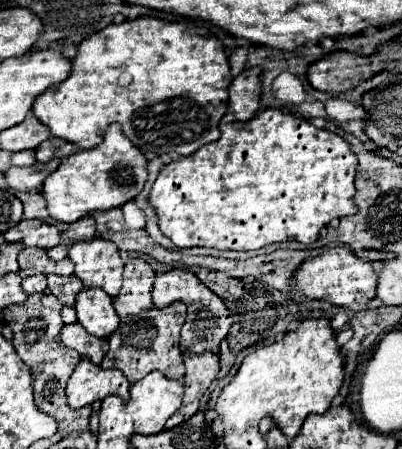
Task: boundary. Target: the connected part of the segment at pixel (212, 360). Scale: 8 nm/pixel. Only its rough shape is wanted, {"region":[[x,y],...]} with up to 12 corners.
{"region":[[184,355],[184,401],[166,421],[174,429],[196,411],[218,375],[218,355]]}

